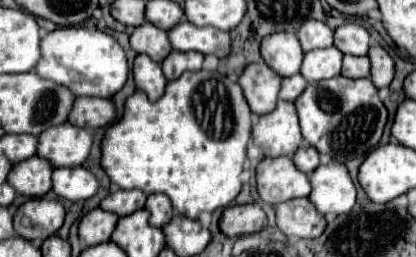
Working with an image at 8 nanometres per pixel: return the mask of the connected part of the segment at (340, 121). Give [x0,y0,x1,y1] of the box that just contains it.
[294,76,386,162]

